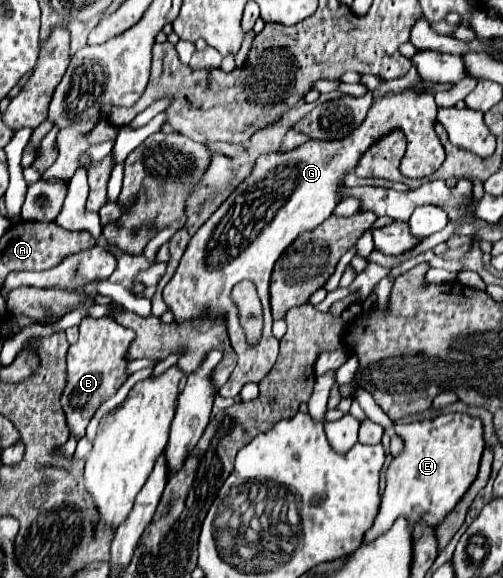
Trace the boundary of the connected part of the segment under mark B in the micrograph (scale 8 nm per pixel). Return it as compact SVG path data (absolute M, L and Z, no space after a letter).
M85 317L79 325L79 339L75 345L69 347L67 353L67 387L61 397L61 407L67 417L69 431L81 439L85 435L85 429L99 409L101 403L105 403L109 397L117 393L117 389L127 381L127 347L135 339L135 331L125 329L123 325L115 323L113 317Z

